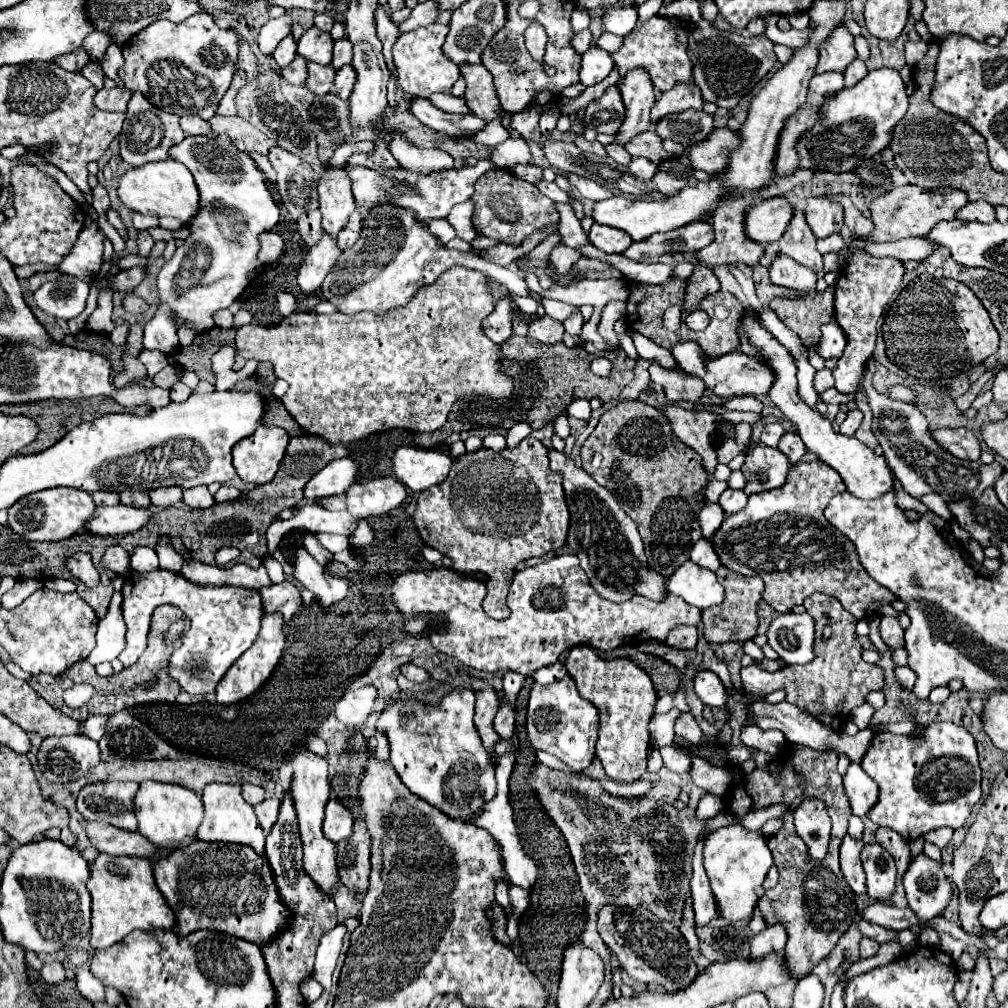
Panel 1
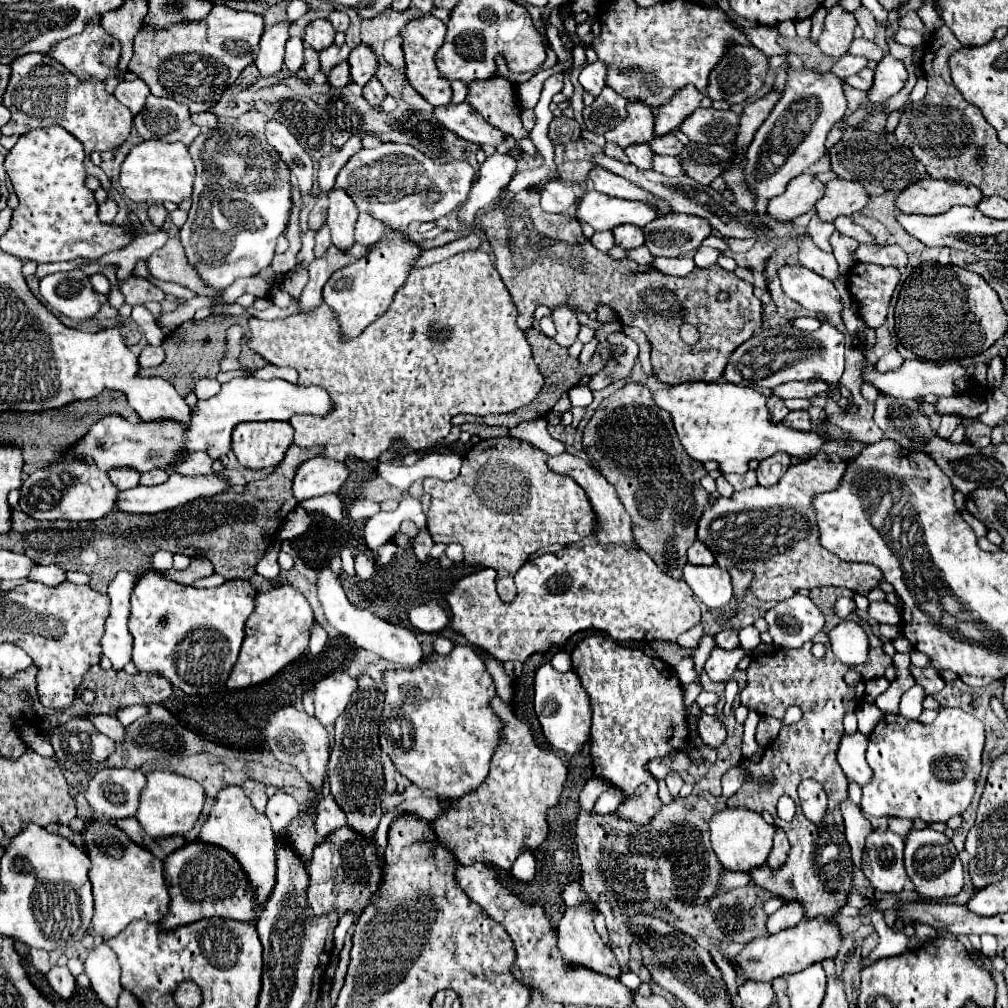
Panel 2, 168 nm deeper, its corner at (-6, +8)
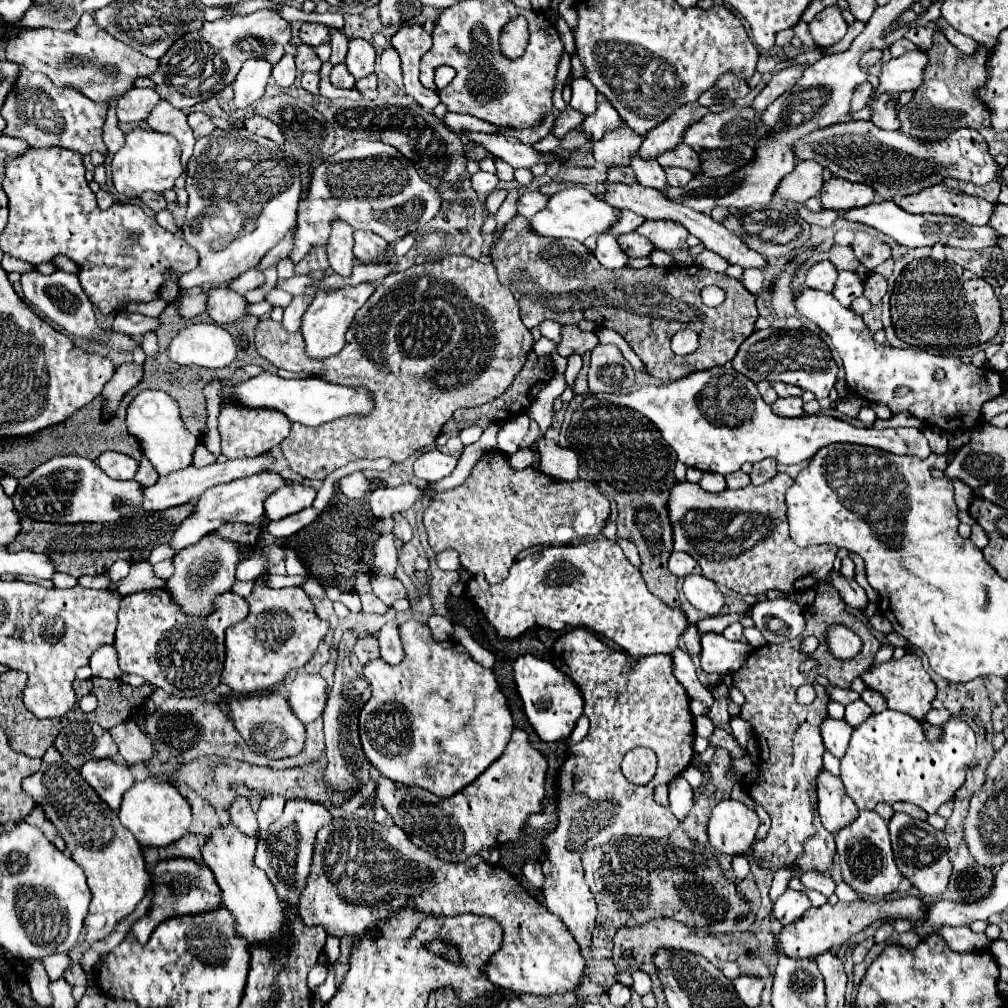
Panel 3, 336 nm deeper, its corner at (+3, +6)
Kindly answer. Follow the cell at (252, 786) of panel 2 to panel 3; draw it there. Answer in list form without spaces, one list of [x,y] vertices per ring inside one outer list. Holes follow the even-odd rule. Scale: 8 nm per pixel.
[[[236,799],[232,803],[232,807],[228,809],[230,813],[230,823],[234,827],[238,827],[238,831],[242,831],[244,835],[254,835],[258,833],[258,823],[256,823],[256,815],[250,807],[248,799]]]

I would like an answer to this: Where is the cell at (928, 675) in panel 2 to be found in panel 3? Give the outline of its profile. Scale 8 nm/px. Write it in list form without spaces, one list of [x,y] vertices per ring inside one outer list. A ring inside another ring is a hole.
[[[908,651],[902,659],[890,659],[886,663],[874,665],[872,669],[864,671],[864,675],[860,675],[860,679],[866,683],[866,687],[870,687],[872,691],[878,691],[886,699],[888,709],[912,715],[924,727],[924,735],[928,735],[928,739],[932,739],[932,741],[940,739],[940,735],[944,733],[942,727],[930,725],[926,721],[926,715],[932,709],[932,701],[936,697],[936,683],[930,679],[926,669],[922,667],[922,659],[918,653]]]

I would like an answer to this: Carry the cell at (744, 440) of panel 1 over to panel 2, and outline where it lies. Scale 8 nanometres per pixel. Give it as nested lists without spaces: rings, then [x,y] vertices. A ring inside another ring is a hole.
[[[691,381],[691,383],[683,383],[683,385],[675,385],[675,387],[667,387],[661,391],[653,393],[653,401],[671,413],[673,417],[673,425],[675,431],[679,435],[681,445],[685,447],[685,451],[701,463],[707,461],[717,461],[719,469],[723,475],[727,473],[747,473],[748,464],[751,459],[765,459],[777,451],[785,451],[789,455],[795,457],[807,457],[809,453],[817,453],[827,441],[817,433],[817,431],[793,431],[787,429],[783,425],[773,425],[769,421],[769,411],[765,405],[765,395],[759,393],[757,389],[751,387],[741,387],[741,385],[733,385],[733,383],[701,383],[701,381]]]

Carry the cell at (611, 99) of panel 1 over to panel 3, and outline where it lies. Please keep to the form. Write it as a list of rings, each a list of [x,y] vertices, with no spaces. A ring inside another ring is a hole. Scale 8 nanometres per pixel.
[[[598,95],[598,111],[590,117],[584,119],[582,127],[592,133],[594,139],[602,139],[604,133],[608,131],[616,131],[622,127],[622,119],[618,115],[618,111],[608,103],[608,99],[604,99],[604,95]]]

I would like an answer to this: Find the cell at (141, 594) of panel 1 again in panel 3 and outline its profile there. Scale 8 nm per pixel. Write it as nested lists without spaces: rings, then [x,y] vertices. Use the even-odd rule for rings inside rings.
[[[150,589],[126,595],[120,603],[118,611],[118,629],[114,647],[118,651],[118,665],[124,673],[142,675],[148,679],[154,687],[164,689],[168,695],[174,697],[198,697],[214,691],[220,685],[222,675],[222,663],[224,663],[224,631],[230,625],[236,625],[246,619],[248,615],[248,603],[244,597],[236,593],[224,593],[218,595],[214,601],[216,609],[212,615],[204,619],[194,619],[184,613],[180,613],[180,607],[168,599],[168,593],[164,589]]]

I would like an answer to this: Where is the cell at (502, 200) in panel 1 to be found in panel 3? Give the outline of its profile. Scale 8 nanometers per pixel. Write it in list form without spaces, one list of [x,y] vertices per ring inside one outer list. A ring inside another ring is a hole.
[[[514,217],[502,231],[502,235],[494,241],[490,255],[492,263],[498,271],[498,277],[502,283],[508,285],[512,295],[520,303],[522,311],[522,321],[528,329],[538,327],[542,321],[556,321],[560,325],[576,325],[582,319],[594,321],[598,327],[608,327],[616,333],[620,333],[628,345],[634,349],[634,353],[646,363],[648,373],[658,377],[658,379],[680,379],[686,377],[694,371],[710,369],[716,365],[726,365],[728,361],[734,359],[738,347],[746,337],[754,333],[754,321],[758,317],[756,305],[754,305],[754,295],[736,279],[730,279],[726,273],[712,273],[702,267],[646,267],[646,269],[632,269],[624,267],[618,271],[608,271],[602,267],[596,257],[588,251],[586,245],[580,241],[568,239],[568,245],[552,245],[556,243],[554,239],[534,235],[528,229],[528,219],[524,217]],[[706,285],[716,285],[724,289],[726,299],[720,307],[706,307],[700,299],[700,291]],[[680,329],[692,329],[700,337],[700,347],[690,353],[690,355],[676,355],[670,349],[670,339],[676,331]]]

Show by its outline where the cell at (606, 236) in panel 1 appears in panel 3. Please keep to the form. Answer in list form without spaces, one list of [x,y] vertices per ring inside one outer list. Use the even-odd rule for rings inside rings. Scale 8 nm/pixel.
[[[626,233],[626,235],[620,235],[618,237],[618,243],[622,247],[622,251],[628,255],[628,257],[650,257],[652,253],[652,243],[642,237],[640,233]]]

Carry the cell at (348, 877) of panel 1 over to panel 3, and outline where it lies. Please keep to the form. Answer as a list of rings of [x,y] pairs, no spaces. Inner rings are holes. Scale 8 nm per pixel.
[[[338,657],[336,671],[334,671],[334,683],[328,693],[328,703],[324,709],[324,733],[326,733],[326,757],[328,757],[328,767],[326,767],[326,779],[332,783],[336,791],[344,789],[360,789],[364,781],[368,781],[368,769],[370,763],[360,747],[358,739],[358,713],[362,705],[370,699],[370,687],[368,681],[356,673],[350,667],[350,661],[346,657]]]

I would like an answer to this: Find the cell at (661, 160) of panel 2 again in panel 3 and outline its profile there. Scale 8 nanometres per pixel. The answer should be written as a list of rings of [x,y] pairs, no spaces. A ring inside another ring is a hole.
[[[668,167],[666,177],[668,177],[668,185],[674,187],[684,187],[694,179],[694,175],[688,169],[678,169],[678,167]]]

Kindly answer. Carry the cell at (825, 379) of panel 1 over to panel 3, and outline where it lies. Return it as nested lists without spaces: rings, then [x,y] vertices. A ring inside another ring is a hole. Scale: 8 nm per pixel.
[[[760,329],[754,331],[742,345],[736,357],[732,359],[732,365],[736,371],[748,375],[754,383],[766,379],[766,381],[782,381],[790,385],[798,385],[802,389],[808,389],[816,395],[816,399],[826,399],[830,389],[836,383],[838,367],[832,359],[832,353],[828,345],[822,341],[822,337],[816,331],[810,329]]]

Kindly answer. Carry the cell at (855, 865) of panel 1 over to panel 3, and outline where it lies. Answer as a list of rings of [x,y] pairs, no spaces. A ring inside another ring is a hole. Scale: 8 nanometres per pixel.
[[[822,769],[816,779],[816,787],[818,787],[818,813],[824,827],[830,833],[838,831],[840,827],[846,827],[856,819],[858,809],[852,803],[850,795],[844,791],[840,777]]]

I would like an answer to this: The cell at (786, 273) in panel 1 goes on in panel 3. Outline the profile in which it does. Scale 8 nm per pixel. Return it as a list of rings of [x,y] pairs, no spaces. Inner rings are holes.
[[[808,287],[794,299],[794,305],[800,315],[830,335],[832,345],[842,357],[850,391],[866,401],[884,401],[892,409],[892,415],[908,411],[922,423],[938,427],[940,431],[972,431],[980,421],[982,405],[1004,393],[1000,373],[990,367],[980,369],[972,363],[964,365],[960,357],[944,357],[922,349],[898,349],[876,343],[862,317],[852,313],[852,309],[842,307],[830,293]],[[900,387],[906,391],[904,395],[896,393]]]

